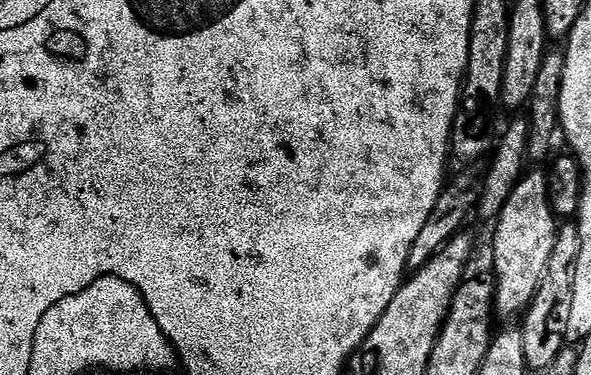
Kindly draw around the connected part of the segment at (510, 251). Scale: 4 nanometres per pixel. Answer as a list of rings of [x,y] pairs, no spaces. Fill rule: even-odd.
[[[532,172],[526,173],[515,184],[515,188],[511,192],[511,196],[507,196],[507,204],[503,204],[503,212],[498,218],[495,219],[495,227],[497,231],[493,234],[493,270],[497,273],[495,277],[495,310],[498,315],[501,314],[505,318],[509,318],[512,314],[517,316],[524,315],[525,311],[529,309],[529,305],[533,302],[533,298],[537,295],[537,289],[539,284],[543,280],[543,272],[547,272],[547,260],[551,260],[551,248],[555,248],[555,236],[557,235],[557,228],[559,222],[553,213],[553,209],[549,204],[549,193],[547,192],[547,177],[544,173],[532,174]]]

